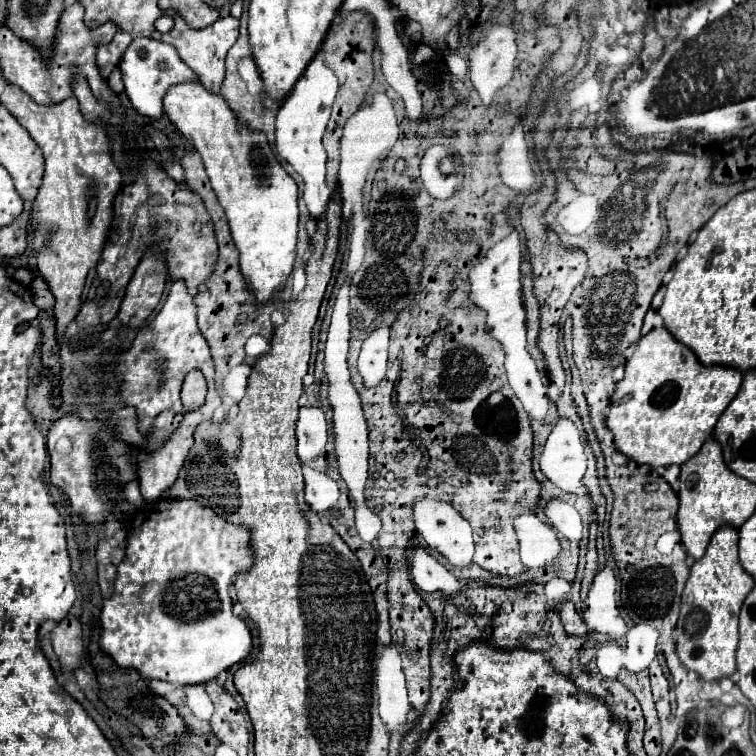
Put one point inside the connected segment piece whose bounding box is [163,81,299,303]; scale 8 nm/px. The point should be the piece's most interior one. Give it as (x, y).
(260, 199)

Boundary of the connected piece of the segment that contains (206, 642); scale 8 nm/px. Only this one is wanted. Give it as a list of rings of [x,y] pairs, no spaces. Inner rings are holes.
[[[159,499],[145,505],[133,519],[125,559],[117,567],[115,591],[103,601],[101,649],[111,655],[117,665],[137,669],[145,679],[161,679],[175,685],[207,683],[215,679],[221,671],[241,663],[251,653],[251,633],[245,621],[233,615],[233,601],[227,589],[233,585],[239,571],[251,569],[253,563],[255,551],[251,549],[249,529],[227,523],[199,501]]]

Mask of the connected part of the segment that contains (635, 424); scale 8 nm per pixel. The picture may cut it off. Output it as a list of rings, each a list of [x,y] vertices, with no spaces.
[[[657,327],[641,337],[635,345],[635,353],[625,363],[625,377],[617,383],[617,389],[611,397],[607,427],[613,433],[613,443],[619,453],[637,465],[671,467],[683,465],[695,453],[699,453],[701,445],[707,437],[713,435],[713,427],[721,413],[727,409],[729,401],[737,395],[741,387],[743,375],[733,367],[705,367],[697,361],[695,353],[681,345],[665,327]]]

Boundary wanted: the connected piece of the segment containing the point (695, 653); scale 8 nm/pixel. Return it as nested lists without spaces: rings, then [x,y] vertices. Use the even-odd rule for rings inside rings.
[[[733,527],[719,529],[707,553],[691,567],[691,577],[681,597],[681,617],[677,621],[677,655],[701,679],[719,681],[735,673],[739,611],[753,587],[753,577],[741,567],[737,557],[737,531]]]

